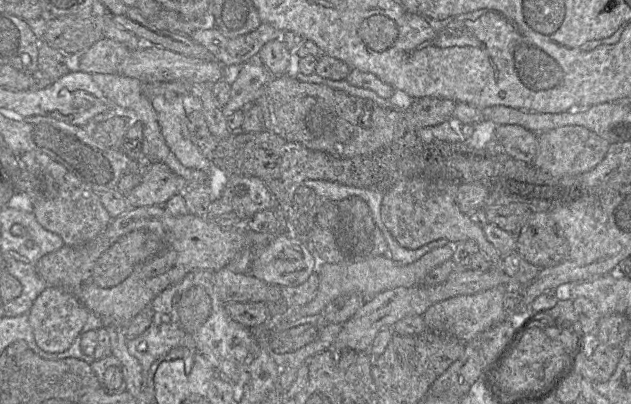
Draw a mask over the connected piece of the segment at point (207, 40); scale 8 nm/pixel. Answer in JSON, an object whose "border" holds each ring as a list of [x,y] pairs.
{"border":[[[262,22],[256,30],[236,38],[224,36],[214,26],[198,29],[190,37],[207,48],[224,67],[240,67],[257,56],[267,42],[279,39],[281,33]]]}

